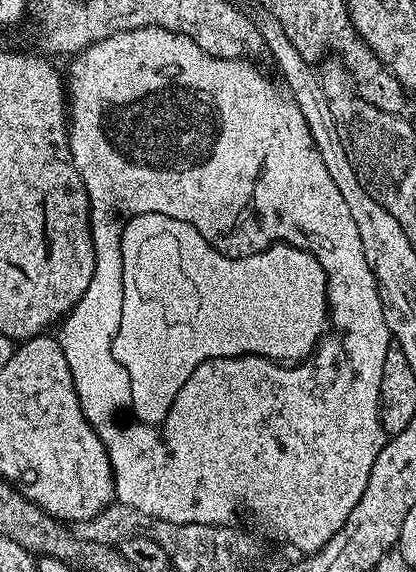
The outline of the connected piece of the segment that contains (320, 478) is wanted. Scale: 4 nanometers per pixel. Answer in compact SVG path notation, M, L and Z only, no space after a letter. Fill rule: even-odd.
M145 27L135 31L125 31L116 33L104 41L96 41L87 51L79 51L77 55L69 60L70 75L65 76L64 82L68 92L68 134L70 136L70 152L72 162L80 173L84 181L84 189L90 198L90 236L94 242L94 276L80 301L70 310L70 314L61 320L62 335L60 342L64 349L64 357L68 357L68 369L72 369L72 381L76 385L76 397L80 397L82 412L87 421L92 425L92 429L100 437L100 441L106 446L106 452L110 458L110 464L114 470L114 493L117 502L128 505L132 509L140 509L140 513L148 513L148 517L156 517L160 521L172 521L180 525L226 525L237 511L247 511L250 515L255 515L260 522L266 523L270 531L275 531L282 539L287 539L298 553L313 553L320 550L330 538L338 532L348 521L348 513L356 509L356 501L364 493L364 485L368 485L368 473L372 473L372 465L380 453L380 449L387 441L386 430L382 427L382 422L378 416L378 402L380 401L380 377L384 377L384 357L388 357L388 349L392 346L388 321L384 321L384 309L380 301L378 292L378 282L368 265L368 257L364 257L364 245L360 245L360 229L356 229L356 224L352 222L352 213L345 203L344 197L340 194L340 189L336 189L336 181L332 181L328 169L324 169L324 161L312 141L312 133L304 121L304 113L300 113L298 104L293 99L287 97L280 90L279 84L269 79L258 67L253 67L250 61L216 61L211 55L202 52L193 41L183 35L178 35L174 31L169 31L163 27ZM266 239L294 239L294 243L302 243L302 247L310 247L309 258L315 263L326 263L326 271L330 271L333 279L331 302L334 305L335 334L322 351L318 351L318 359L310 363L310 367L298 367L298 371L278 371L278 367L266 367L266 359L255 359L250 357L250 367L214 367L214 363L207 363L204 367L194 367L194 351L190 347L182 347L186 343L186 335L182 335L182 327L186 323L174 323L174 315L182 315L182 311L174 311L174 307L182 307L182 267L186 267L186 259L190 259L190 251L198 251L198 259L206 259L202 251L210 251L210 247L218 247L218 251L223 251L229 255L246 255L247 252L254 251L254 247L262 247Z

